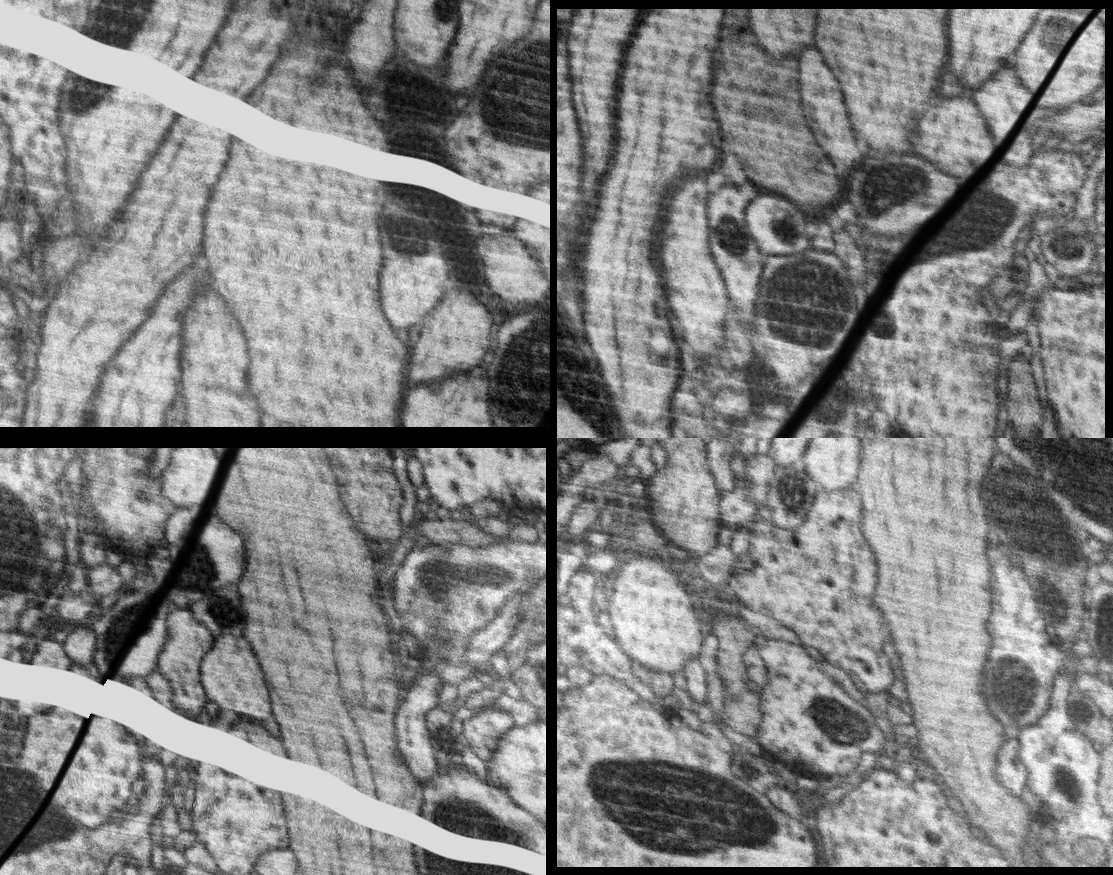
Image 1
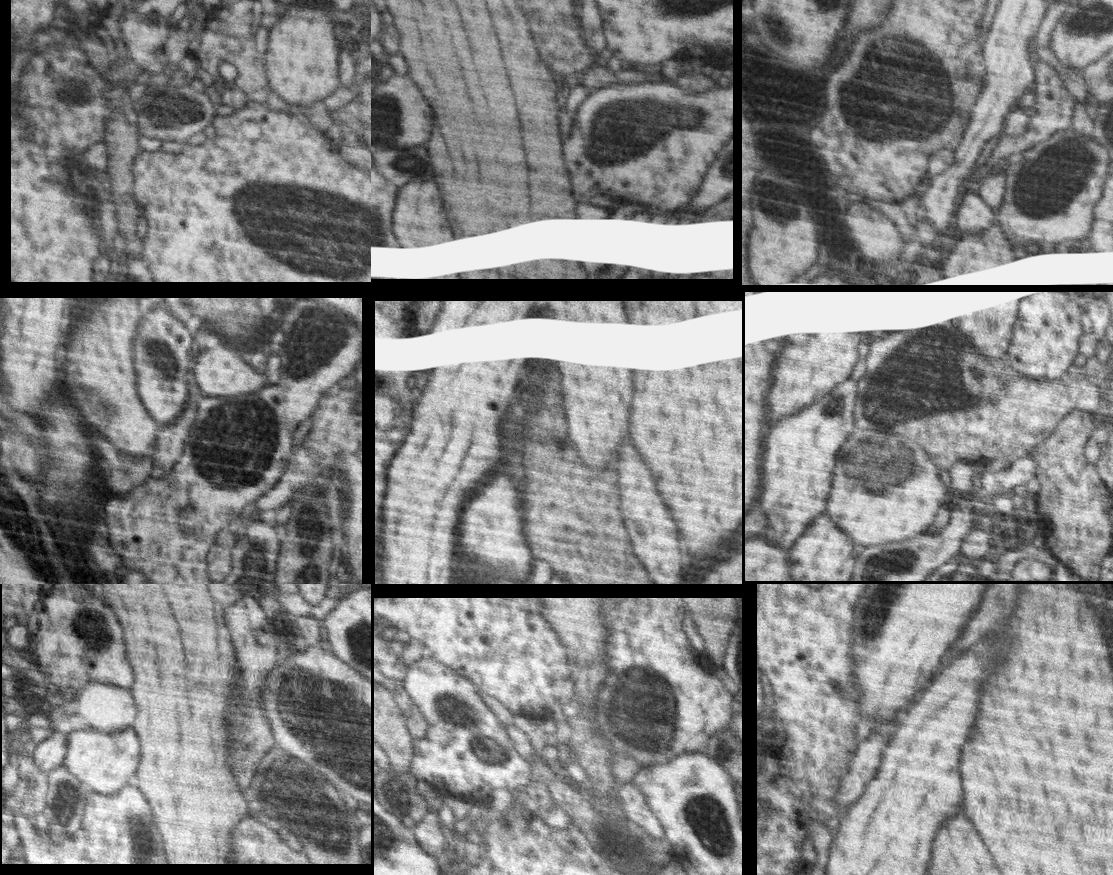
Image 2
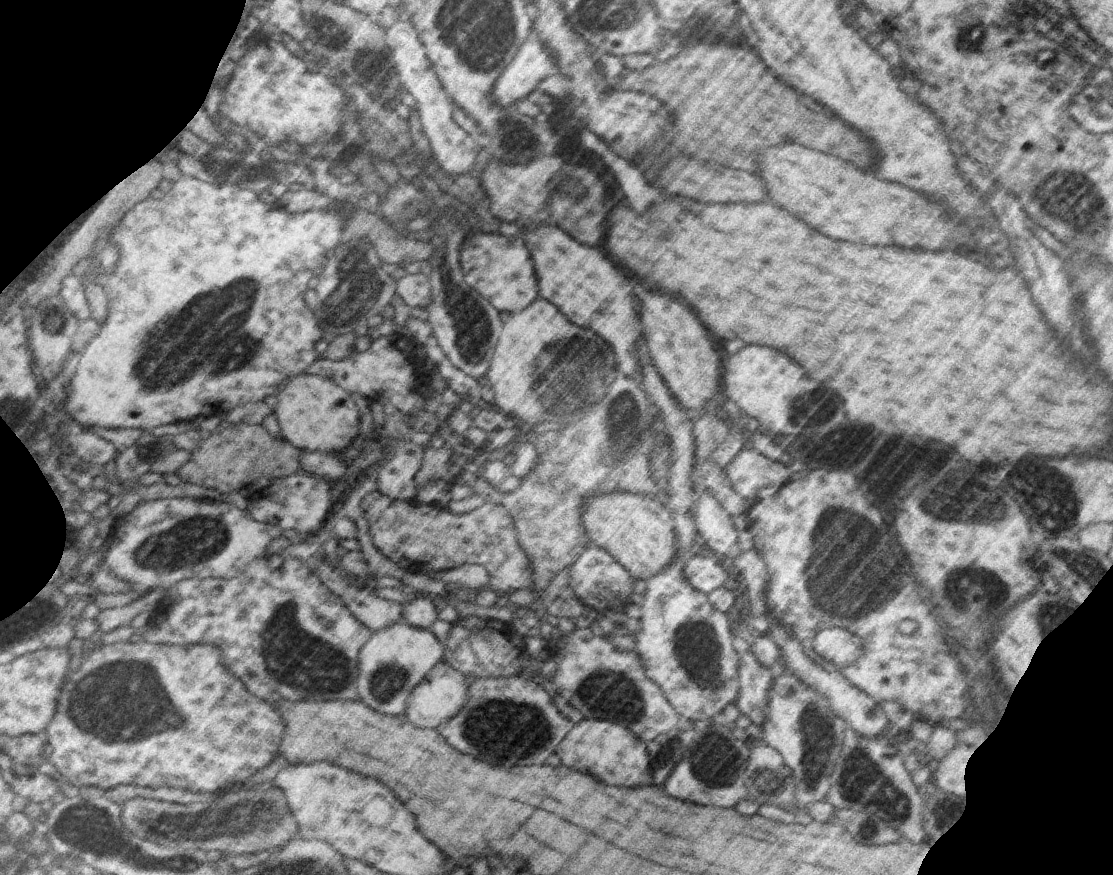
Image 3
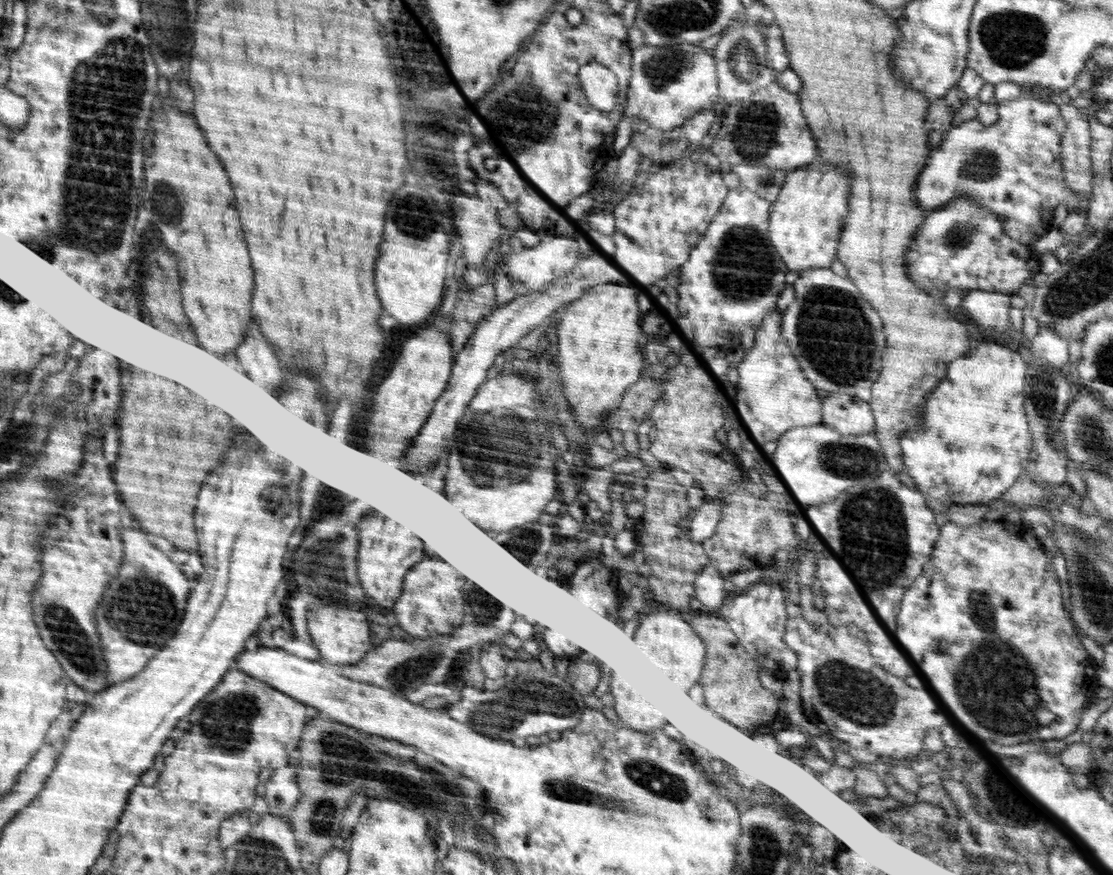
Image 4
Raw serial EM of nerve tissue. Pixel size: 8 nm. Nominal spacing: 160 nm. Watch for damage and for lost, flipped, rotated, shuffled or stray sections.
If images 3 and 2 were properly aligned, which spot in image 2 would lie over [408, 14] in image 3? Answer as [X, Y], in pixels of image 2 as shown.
[256, 506]

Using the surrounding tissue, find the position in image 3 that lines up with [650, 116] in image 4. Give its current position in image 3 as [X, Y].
[783, 678]

